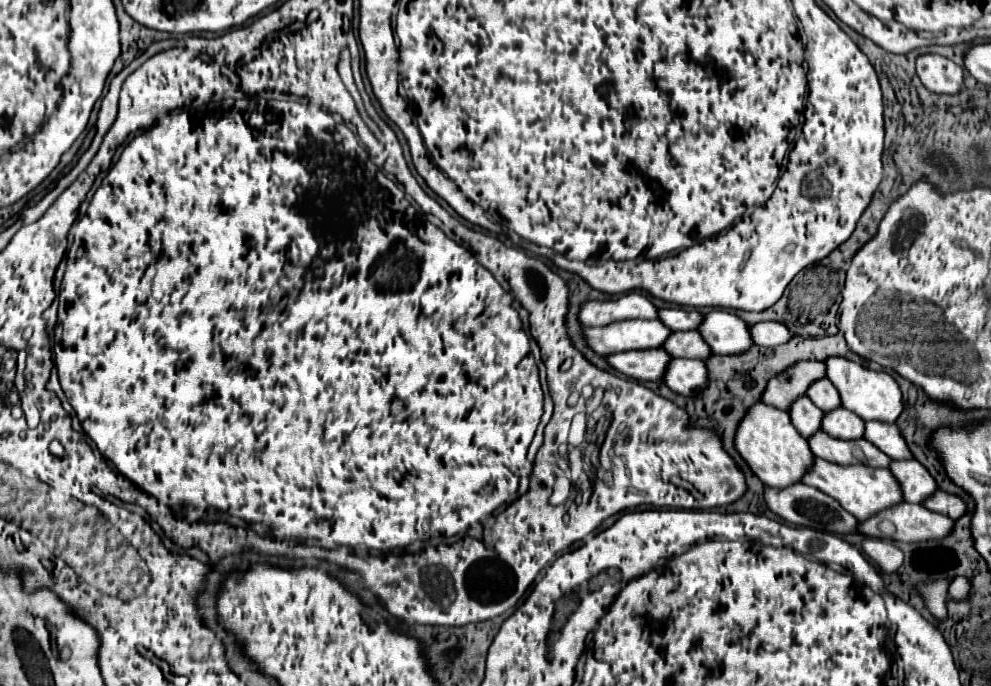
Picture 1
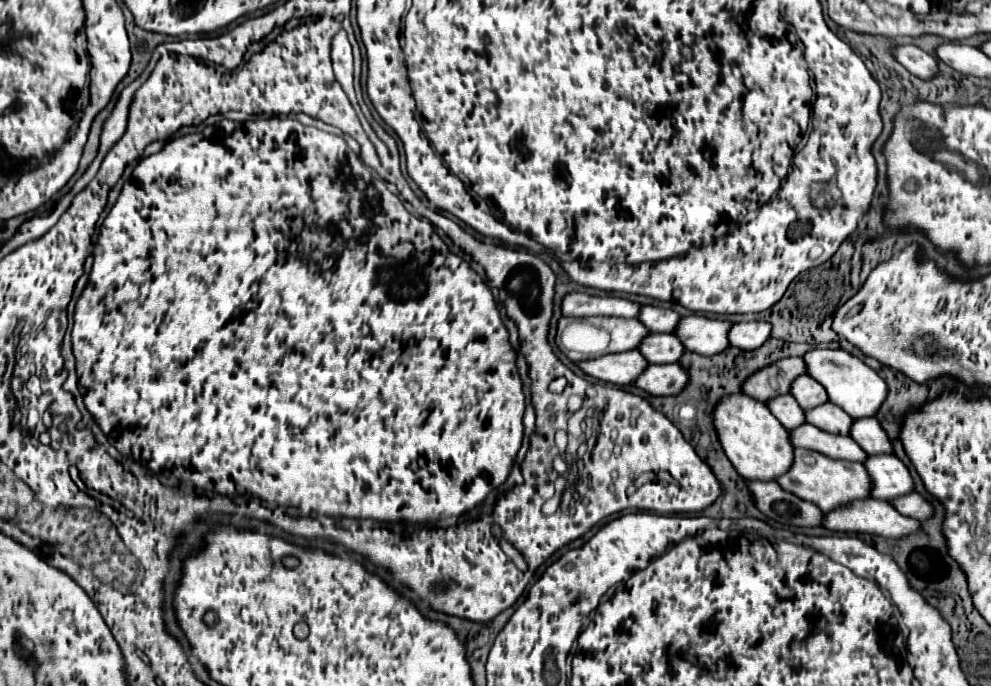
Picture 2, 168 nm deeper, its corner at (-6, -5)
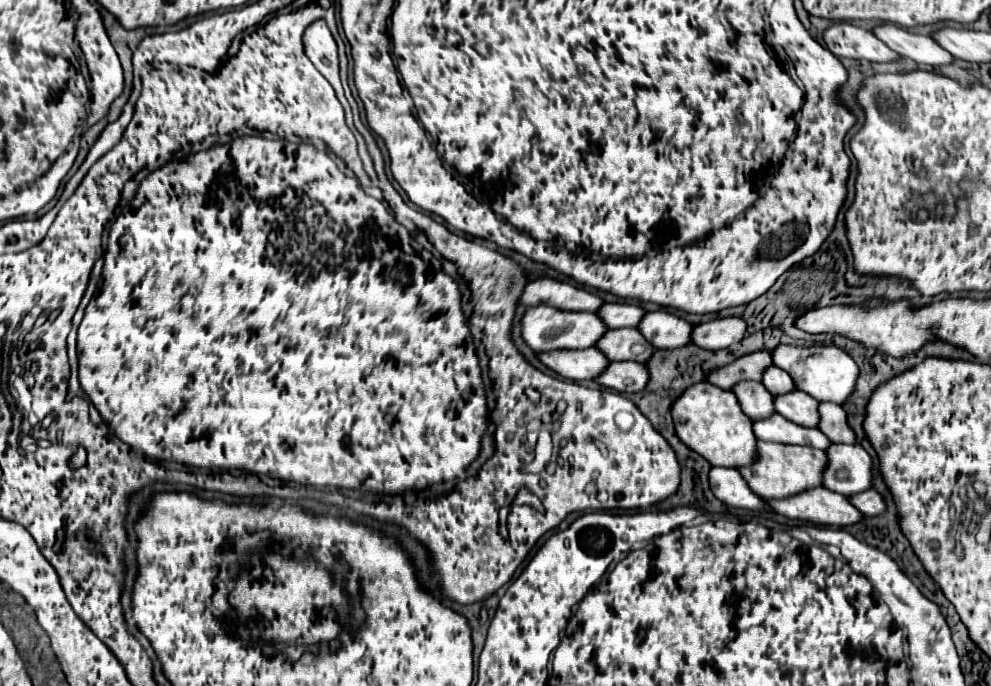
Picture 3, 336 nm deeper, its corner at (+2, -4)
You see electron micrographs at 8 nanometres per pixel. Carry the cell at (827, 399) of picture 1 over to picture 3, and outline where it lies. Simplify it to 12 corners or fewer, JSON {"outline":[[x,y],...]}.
{"outline":[[776,366],[762,372],[762,384],[774,396],[794,390],[790,376]]}

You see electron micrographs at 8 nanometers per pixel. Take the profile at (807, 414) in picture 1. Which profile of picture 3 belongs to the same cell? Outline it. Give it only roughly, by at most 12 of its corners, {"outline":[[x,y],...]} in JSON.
{"outline":[[762,382],[734,384],[738,404],[752,420],[774,412]]}

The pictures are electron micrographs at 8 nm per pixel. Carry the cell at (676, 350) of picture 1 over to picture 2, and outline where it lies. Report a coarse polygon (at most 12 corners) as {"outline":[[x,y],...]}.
{"outline":[[650,333],[642,355],[666,357],[650,363],[678,363],[686,347],[668,333]]}

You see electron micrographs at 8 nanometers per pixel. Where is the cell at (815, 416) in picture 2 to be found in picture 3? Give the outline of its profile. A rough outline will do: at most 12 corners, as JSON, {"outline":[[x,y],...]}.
{"outline":[[800,390],[774,398],[778,414],[816,428],[818,402]]}

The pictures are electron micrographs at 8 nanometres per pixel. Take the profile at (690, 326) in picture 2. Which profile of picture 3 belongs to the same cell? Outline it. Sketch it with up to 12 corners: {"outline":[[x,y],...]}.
{"outline":[[656,310],[638,330],[654,348],[690,344],[692,324]]}

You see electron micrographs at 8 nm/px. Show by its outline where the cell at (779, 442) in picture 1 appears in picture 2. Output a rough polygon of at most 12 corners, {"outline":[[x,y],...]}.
{"outline":[[722,399],[714,427],[748,481],[774,481],[794,445],[766,403]]}

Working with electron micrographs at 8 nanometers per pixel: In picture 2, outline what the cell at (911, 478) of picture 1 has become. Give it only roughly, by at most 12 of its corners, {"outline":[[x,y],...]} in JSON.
{"outline":[[870,455],[872,497],[892,501],[914,491],[910,469],[894,455]]}

